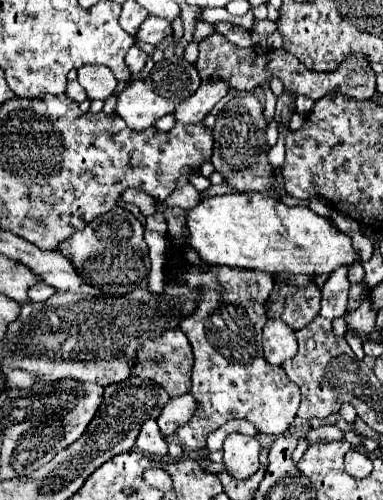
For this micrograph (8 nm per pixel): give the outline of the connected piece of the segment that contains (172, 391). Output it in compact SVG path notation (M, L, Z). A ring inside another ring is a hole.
M170 328L160 338L152 338L148 342L144 342L144 346L140 346L140 350L136 350L136 366L132 366L132 374L138 378L156 382L158 386L162 386L168 392L170 398L174 398L174 396L182 396L190 390L192 362L194 362L194 356L192 356L188 338L178 328Z

